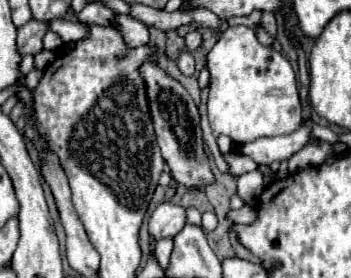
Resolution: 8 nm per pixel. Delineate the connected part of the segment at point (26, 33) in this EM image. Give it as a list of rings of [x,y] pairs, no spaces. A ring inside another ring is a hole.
[[[28,21],[24,27],[18,29],[18,37],[16,37],[16,47],[20,55],[34,55],[42,49],[42,35],[48,31],[48,25],[42,21]]]

